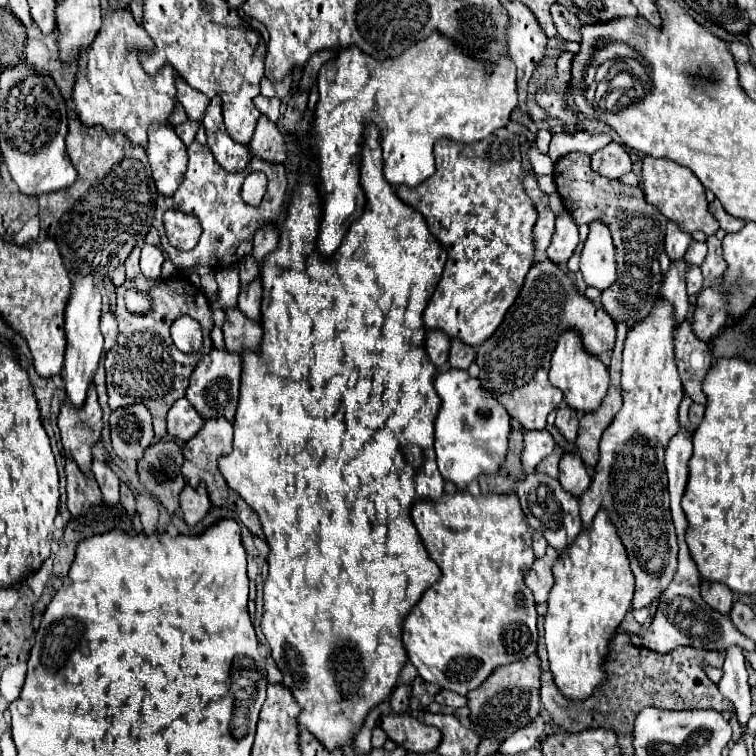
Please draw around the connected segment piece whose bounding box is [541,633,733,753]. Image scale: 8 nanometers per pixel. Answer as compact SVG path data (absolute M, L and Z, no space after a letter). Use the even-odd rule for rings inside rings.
M617 633L611 639L611 657L607 663L609 681L595 691L595 697L587 701L567 701L559 693L550 670L541 674L541 701L551 715L551 721L565 729L567 733L581 733L591 727L611 729L619 737L619 747L623 753L633 753L633 723L637 713L643 707L661 707L661 709L713 709L713 711L731 711L733 705L727 701L717 685L707 677L705 665L723 667L725 653L695 649L695 647L677 647L667 655L659 655L647 647L635 647L627 633Z

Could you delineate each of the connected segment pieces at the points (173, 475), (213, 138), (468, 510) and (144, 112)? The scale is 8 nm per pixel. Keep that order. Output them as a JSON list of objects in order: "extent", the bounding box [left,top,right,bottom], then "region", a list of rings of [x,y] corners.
[{"extent":[137,441,185,515],"region":[[[157,441],[139,459],[137,467],[145,491],[155,495],[171,515],[179,509],[179,493],[185,487],[181,463],[181,447],[175,441]]]},{"extent":[203,97,249,171],"region":[[[213,97],[211,105],[203,117],[203,127],[207,133],[207,145],[211,149],[211,153],[215,155],[217,163],[225,169],[225,171],[243,171],[249,161],[249,149],[245,145],[235,143],[223,123],[223,115],[221,115],[221,97]]]},{"extent":[403,491,537,695],"region":[[[457,491],[455,495],[443,495],[439,501],[419,501],[411,517],[429,557],[439,565],[443,575],[409,613],[403,641],[411,663],[425,681],[465,695],[477,689],[497,667],[537,653],[535,599],[525,585],[527,569],[535,561],[531,547],[533,529],[521,511],[519,499],[497,493],[473,497],[469,491]]]},{"extent":[73,1,177,147],"region":[[[103,1],[103,25],[93,39],[93,43],[79,53],[79,73],[77,73],[77,83],[73,89],[73,103],[79,119],[91,127],[91,125],[101,125],[105,131],[115,133],[121,131],[127,135],[131,145],[137,147],[147,147],[147,129],[151,123],[169,123],[169,117],[175,109],[177,103],[177,87],[175,87],[175,69],[171,65],[163,65],[157,75],[145,73],[139,53],[151,51],[153,43],[147,35],[147,31],[135,23],[131,11],[115,11]]]}]

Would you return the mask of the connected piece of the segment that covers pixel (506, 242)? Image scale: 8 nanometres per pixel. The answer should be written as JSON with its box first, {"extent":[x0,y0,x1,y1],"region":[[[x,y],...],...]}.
{"extent":[395,129,537,347],"region":[[[497,129],[475,145],[437,141],[433,153],[435,173],[429,179],[415,189],[401,187],[401,193],[395,189],[403,203],[427,219],[431,235],[445,243],[449,253],[423,323],[429,331],[443,331],[451,339],[479,347],[503,321],[533,265],[531,233],[537,213],[523,191],[519,137]]]}

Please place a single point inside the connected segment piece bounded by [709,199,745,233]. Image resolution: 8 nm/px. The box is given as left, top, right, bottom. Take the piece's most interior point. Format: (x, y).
(731, 224)

